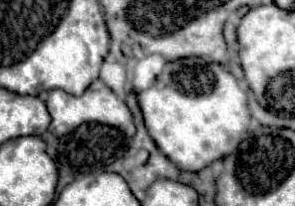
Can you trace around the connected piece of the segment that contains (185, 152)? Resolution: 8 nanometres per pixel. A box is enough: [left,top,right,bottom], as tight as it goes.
[137,58,249,172]

